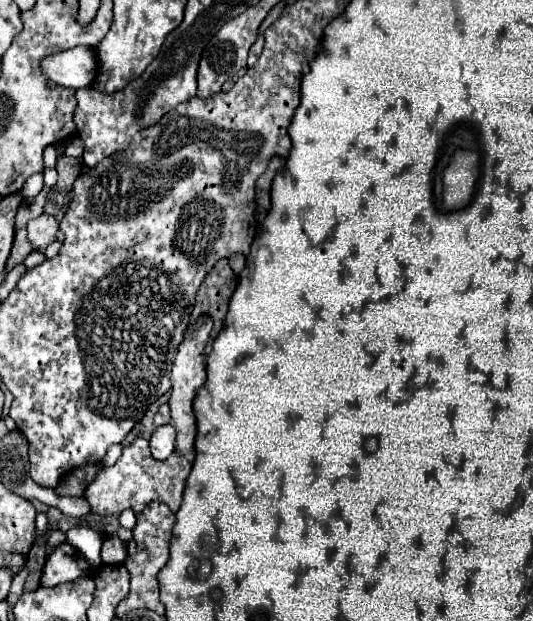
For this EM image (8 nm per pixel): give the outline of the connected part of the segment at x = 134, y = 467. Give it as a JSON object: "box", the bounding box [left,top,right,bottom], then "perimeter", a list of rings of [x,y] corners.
{"box":[85,439,191,515],"perimeter":[[[143,439],[139,441],[124,447],[119,461],[113,467],[103,469],[91,481],[89,489],[85,489],[85,499],[91,505],[91,513],[119,515],[123,509],[133,509],[137,513],[137,511],[143,511],[145,505],[151,501],[163,501],[173,513],[179,509],[181,495],[185,489],[185,479],[189,477],[189,471],[191,471],[189,459],[181,459],[177,453],[173,453],[165,461],[155,461],[151,457],[149,445]]]}

